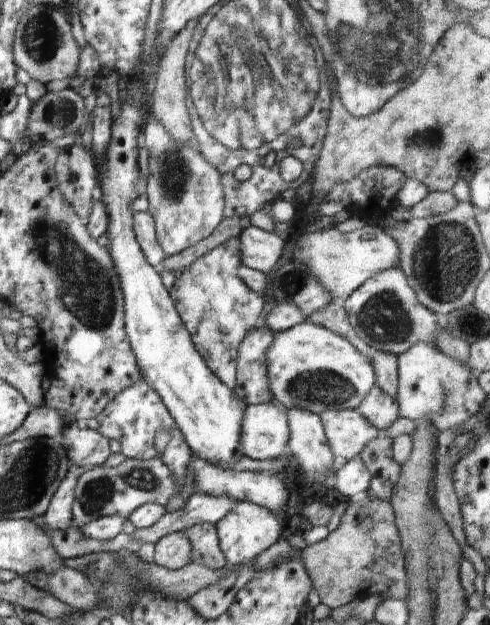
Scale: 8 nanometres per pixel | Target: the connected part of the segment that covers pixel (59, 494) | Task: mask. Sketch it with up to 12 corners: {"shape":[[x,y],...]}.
{"shape":[[69,466],[39,520],[53,531],[71,527],[75,485],[85,470]]}

